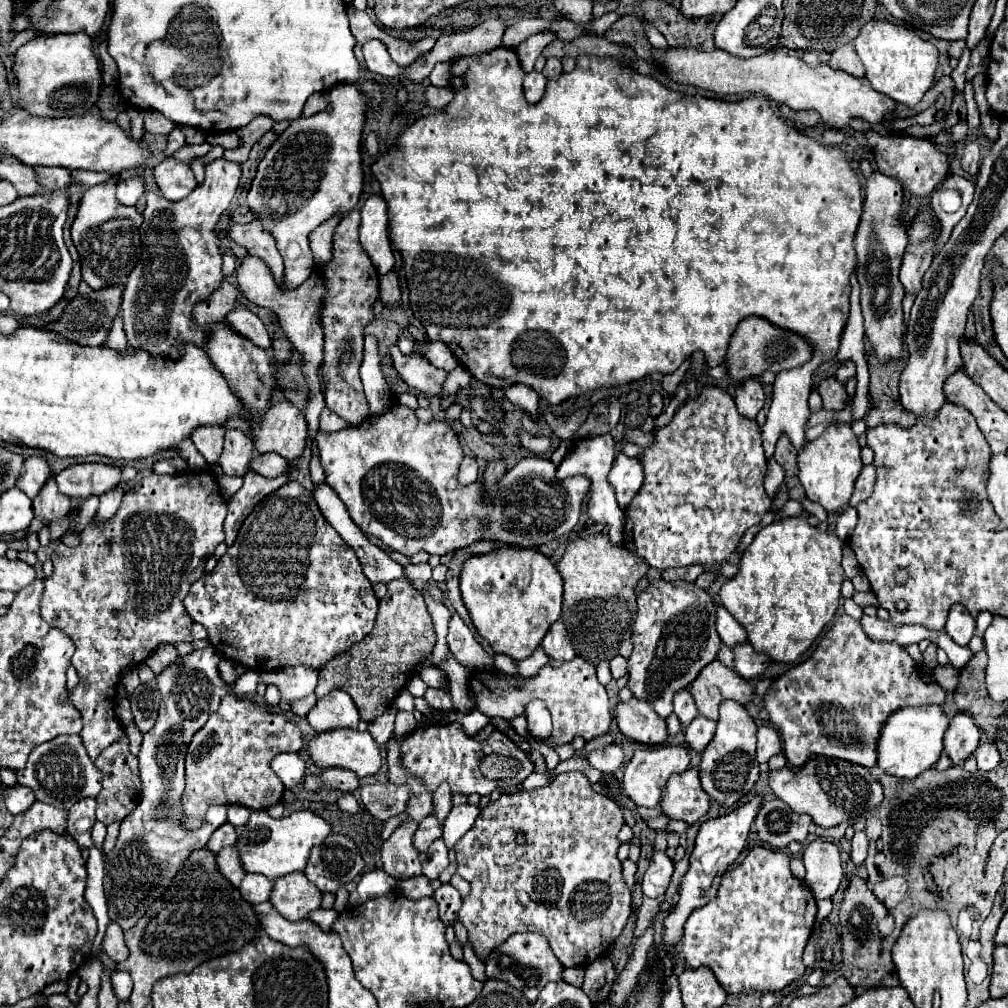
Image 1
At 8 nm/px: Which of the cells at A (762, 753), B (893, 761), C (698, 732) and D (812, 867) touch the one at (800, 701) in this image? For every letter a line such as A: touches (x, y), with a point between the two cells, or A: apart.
A: touches (778, 733)
B: touches (890, 715)
C: apart
D: apart

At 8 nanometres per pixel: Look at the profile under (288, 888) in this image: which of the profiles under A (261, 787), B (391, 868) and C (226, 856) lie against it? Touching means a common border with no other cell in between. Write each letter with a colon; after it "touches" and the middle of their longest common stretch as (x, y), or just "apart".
A: apart
B: apart
C: apart

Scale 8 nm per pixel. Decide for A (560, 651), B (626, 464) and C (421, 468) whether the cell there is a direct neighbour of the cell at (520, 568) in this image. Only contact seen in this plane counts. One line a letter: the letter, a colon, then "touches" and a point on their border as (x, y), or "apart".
A: touches (547, 632)
B: apart
C: touches (525, 547)

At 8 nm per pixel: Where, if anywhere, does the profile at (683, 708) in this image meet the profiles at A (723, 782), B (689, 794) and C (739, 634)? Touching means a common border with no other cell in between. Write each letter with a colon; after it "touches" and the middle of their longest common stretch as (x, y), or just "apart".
A: apart
B: apart
C: apart

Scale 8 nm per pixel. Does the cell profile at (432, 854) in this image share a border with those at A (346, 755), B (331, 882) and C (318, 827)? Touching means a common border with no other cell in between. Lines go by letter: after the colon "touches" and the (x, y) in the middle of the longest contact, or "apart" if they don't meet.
A: apart
B: apart
C: apart

